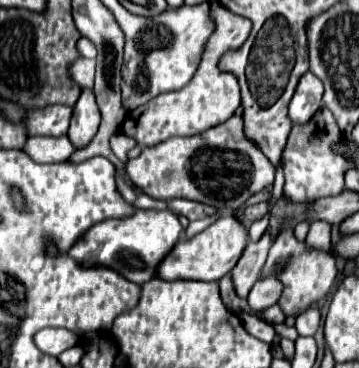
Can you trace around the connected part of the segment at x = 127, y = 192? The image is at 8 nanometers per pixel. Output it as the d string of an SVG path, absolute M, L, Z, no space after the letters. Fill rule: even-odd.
M116 170L116 183L117 183L119 192L126 200L126 202L133 204L137 198L137 195L133 191L133 189L127 185L127 183L125 182L125 179L122 177L122 175L119 173L118 170Z

